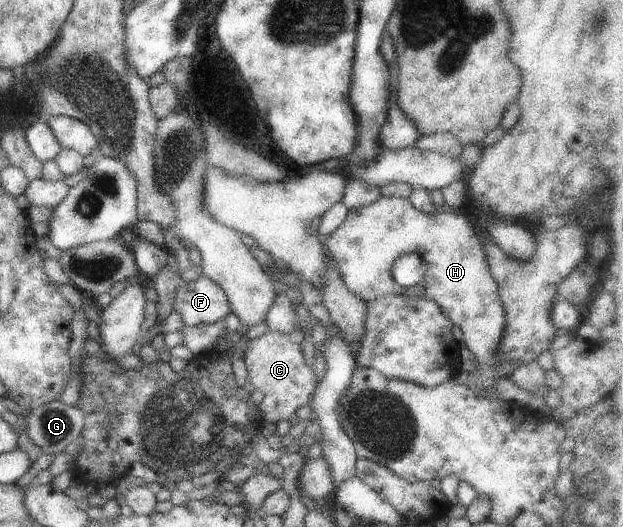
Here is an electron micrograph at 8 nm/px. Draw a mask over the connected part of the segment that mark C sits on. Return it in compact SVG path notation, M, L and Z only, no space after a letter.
M313 315L308 319L306 327L298 326L289 332L268 330L262 337L249 341L247 355L243 358L248 368L250 383L264 393L264 400L260 404L263 422L277 424L278 421L291 420L300 407L310 405L317 387L314 375L314 365L308 365L302 352L302 342L306 333L312 332L317 323Z

